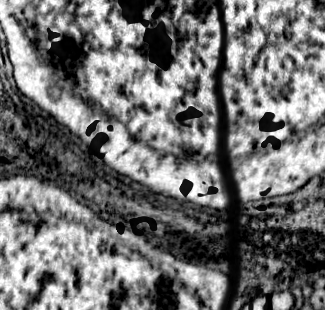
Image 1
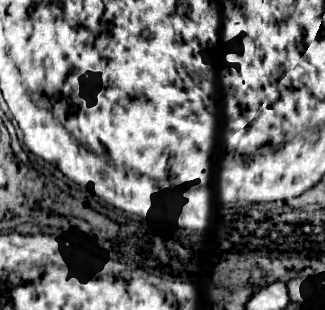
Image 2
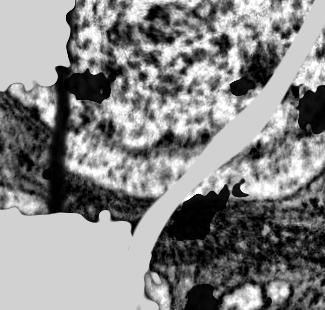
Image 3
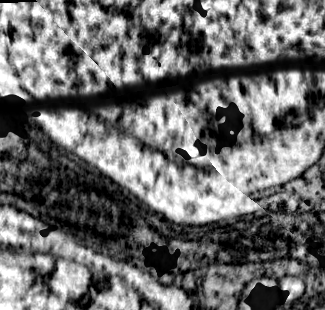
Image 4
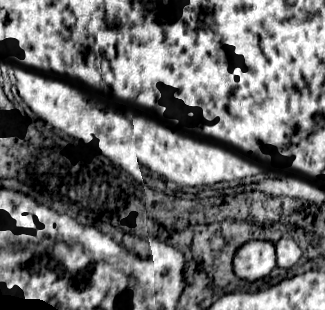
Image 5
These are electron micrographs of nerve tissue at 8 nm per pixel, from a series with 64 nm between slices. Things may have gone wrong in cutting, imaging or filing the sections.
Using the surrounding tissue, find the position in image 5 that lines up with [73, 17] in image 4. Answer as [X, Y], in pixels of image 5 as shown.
[85, 18]

